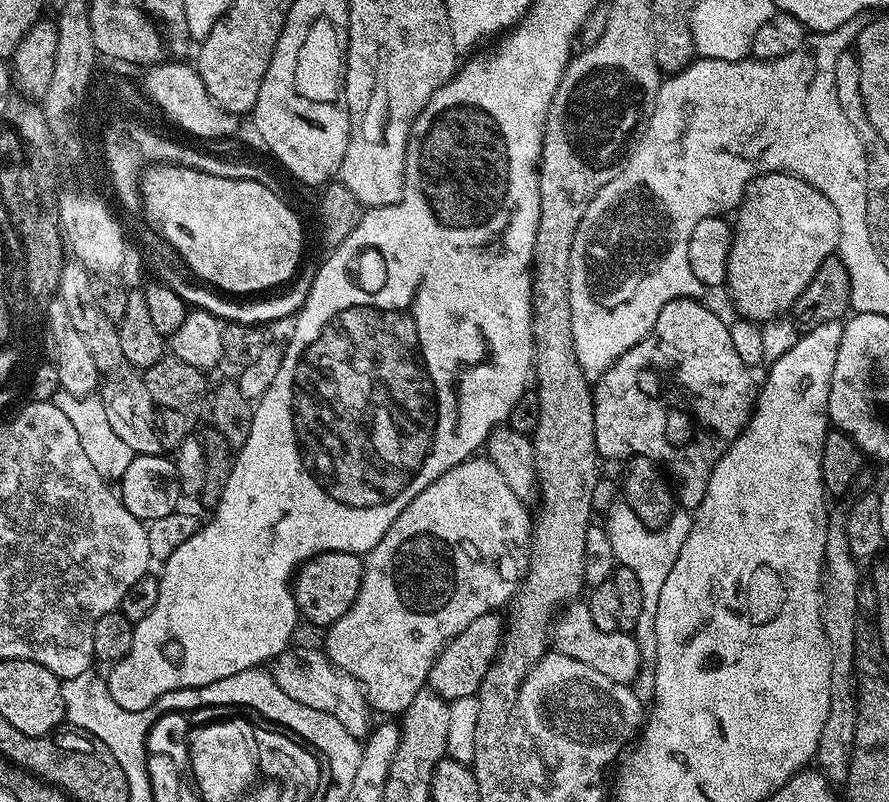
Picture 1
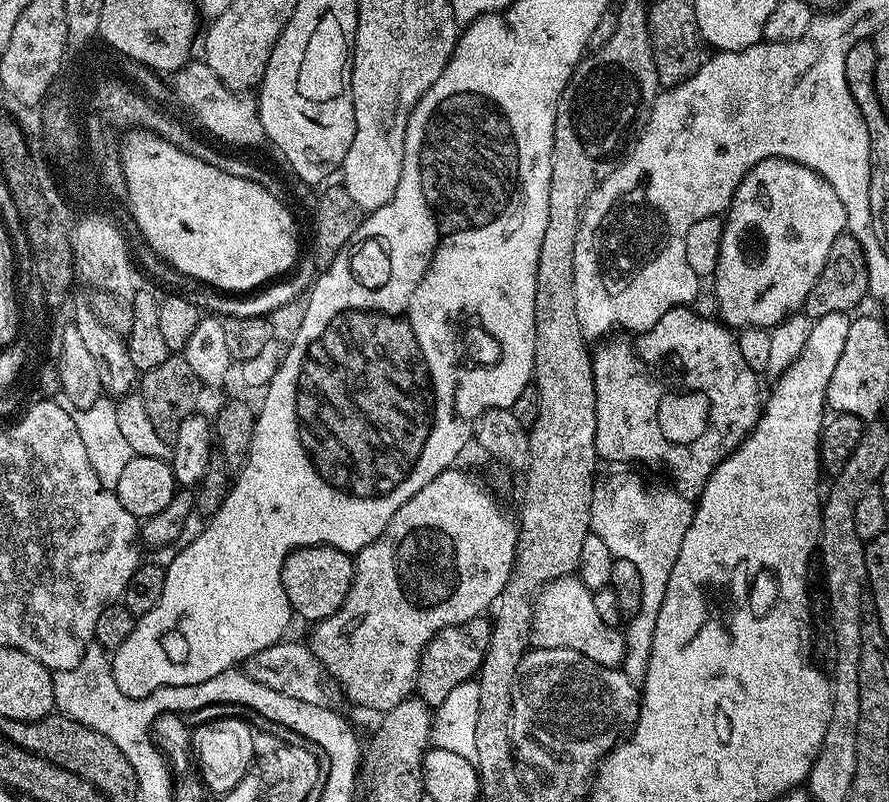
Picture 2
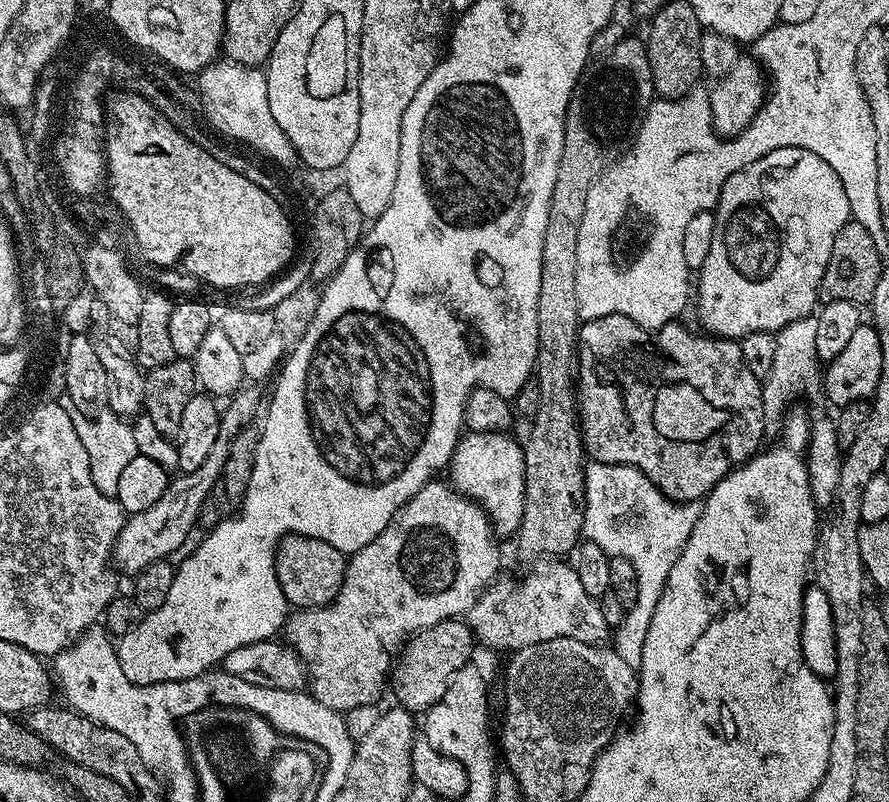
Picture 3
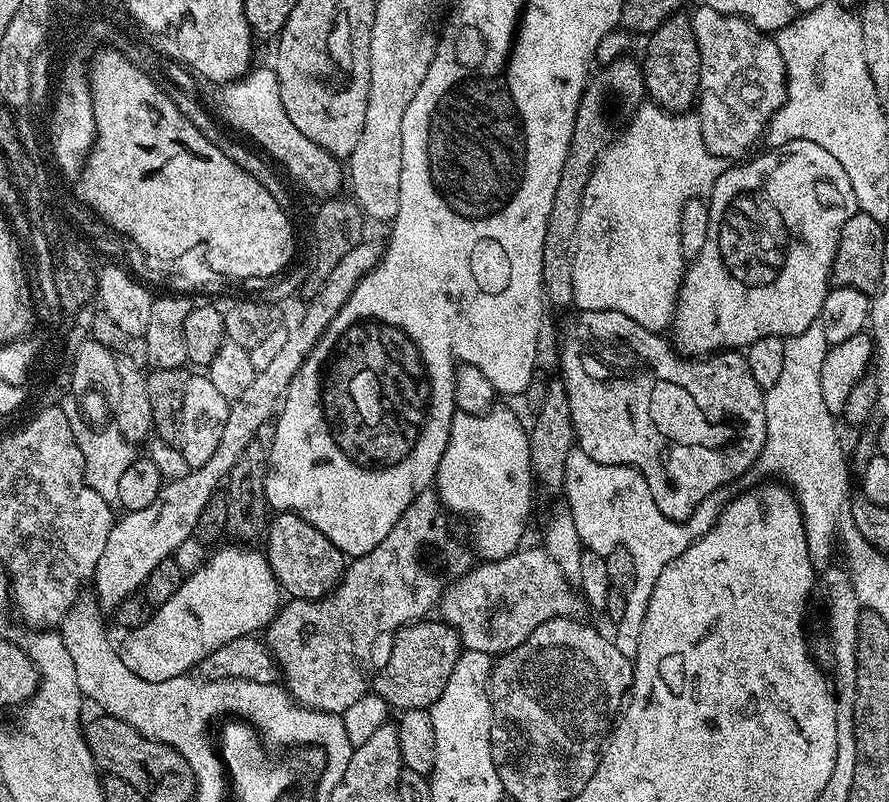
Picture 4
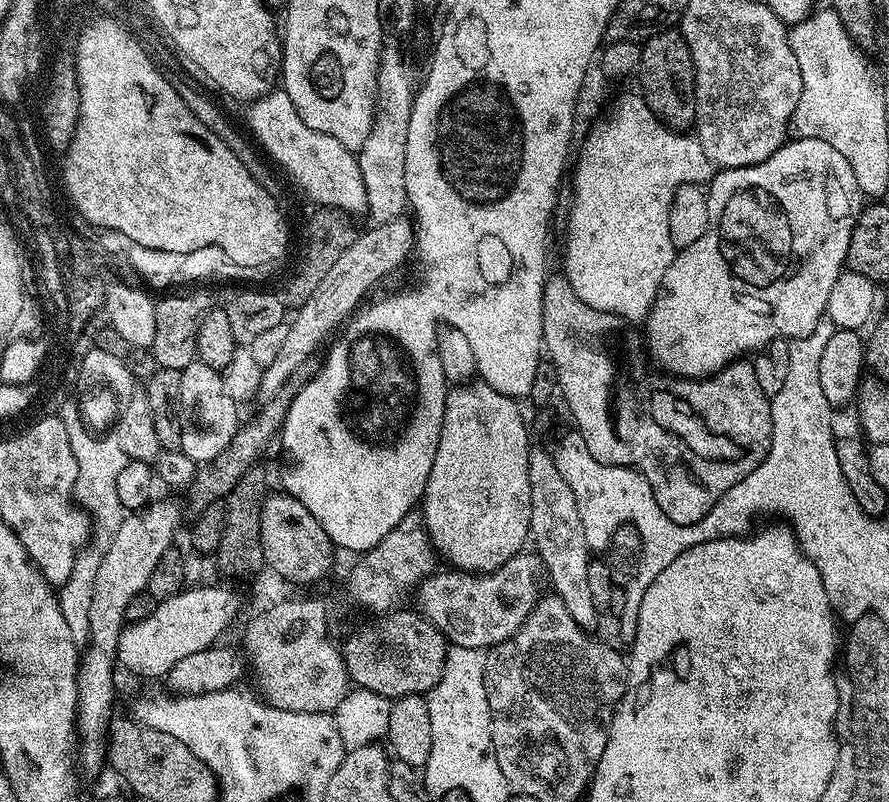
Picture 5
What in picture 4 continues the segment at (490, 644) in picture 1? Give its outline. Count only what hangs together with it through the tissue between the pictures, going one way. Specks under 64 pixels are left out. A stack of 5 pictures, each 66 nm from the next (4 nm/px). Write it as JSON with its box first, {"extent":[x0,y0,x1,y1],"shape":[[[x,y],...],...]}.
{"extent":[371,618,460,710],"shape":[[[425,618],[398,629],[391,640],[392,657],[376,677],[371,677],[371,691],[384,699],[392,710],[431,709],[432,704],[442,698],[454,662],[460,657],[460,635],[439,618]]]}

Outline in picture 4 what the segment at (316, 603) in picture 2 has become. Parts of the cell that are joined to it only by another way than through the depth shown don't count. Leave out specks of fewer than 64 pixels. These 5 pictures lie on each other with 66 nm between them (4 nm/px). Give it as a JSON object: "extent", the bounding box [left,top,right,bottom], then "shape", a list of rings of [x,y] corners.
{"extent":[266,512,346,600],"shape":[[[291,512],[273,515],[266,524],[266,555],[276,583],[285,597],[293,600],[321,600],[340,582],[346,567],[345,553],[341,552],[322,530],[310,526],[301,516]]]}

